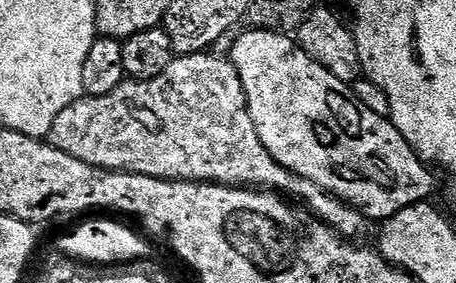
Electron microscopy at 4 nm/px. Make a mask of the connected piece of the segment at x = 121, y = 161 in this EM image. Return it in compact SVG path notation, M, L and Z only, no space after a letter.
M206 51L203 53L192 53L186 57L177 55L174 56L171 67L167 67L167 71L163 71L163 75L155 75L155 79L150 81L126 79L122 85L115 87L115 91L111 91L111 95L80 97L75 103L71 103L71 107L63 107L63 111L59 111L59 119L55 119L55 123L49 132L48 144L54 145L59 151L63 151L67 155L71 155L96 169L110 169L120 173L138 173L139 175L154 177L155 179L163 179L164 181L208 181L215 185L236 185L238 187L252 187L258 191L272 191L278 195L284 195L294 202L303 203L304 208L308 209L317 220L330 225L342 237L346 239L365 239L361 237L368 235L371 222L364 213L360 213L352 205L345 204L341 198L333 196L323 187L311 183L311 179L303 179L299 175L295 175L290 169L279 164L267 151L267 147L263 147L263 139L259 139L259 131L255 131L255 123L251 119L251 111L247 103L247 95L243 91L243 83L239 79L239 71L228 56L216 57L215 54L216 52Z

